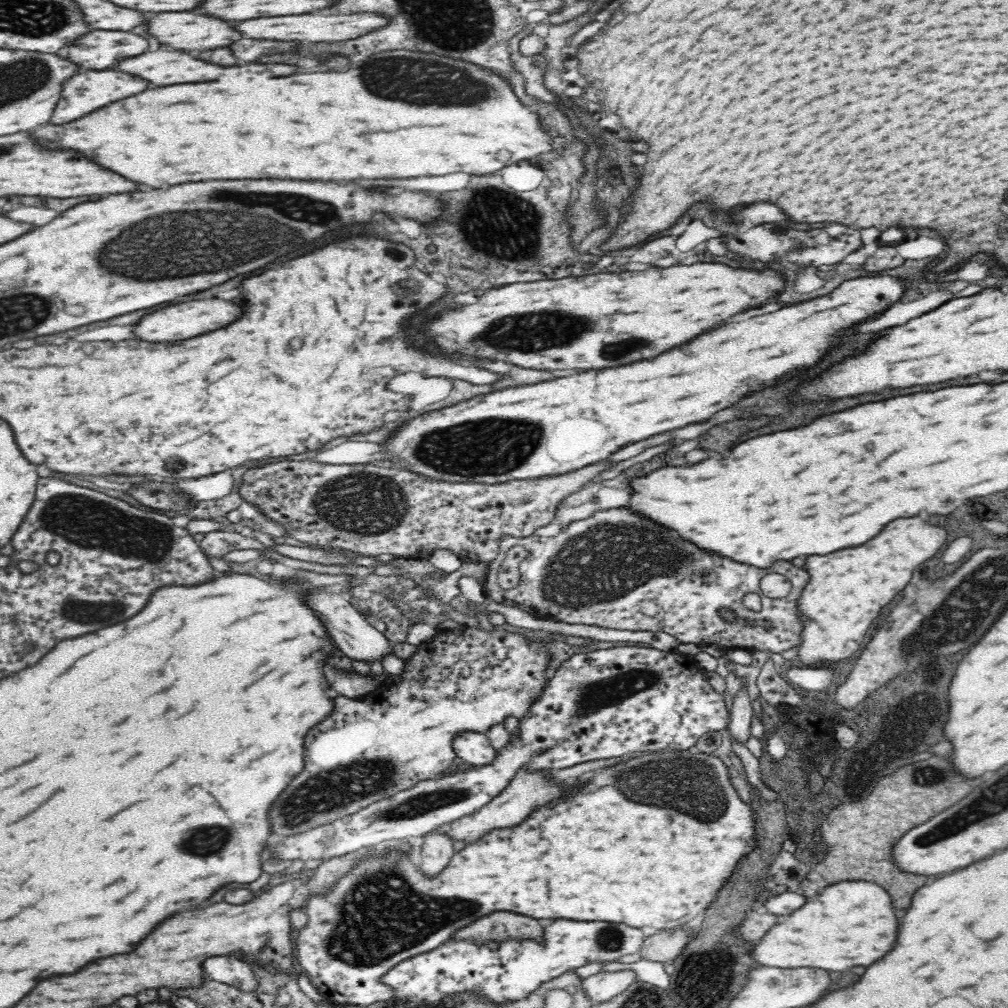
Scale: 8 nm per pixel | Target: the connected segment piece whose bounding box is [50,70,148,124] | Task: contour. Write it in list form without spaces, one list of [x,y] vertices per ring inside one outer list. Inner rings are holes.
[[[86,70],[82,74],[74,74],[70,76],[66,82],[62,82],[62,94],[60,94],[60,100],[54,108],[54,114],[52,114],[52,124],[66,124],[66,122],[72,122],[84,114],[90,114],[94,112],[96,108],[102,108],[110,102],[116,102],[116,100],[122,100],[122,98],[128,98],[128,96],[134,96],[138,92],[142,92],[148,84],[144,80],[138,80],[134,76],[128,76],[128,74],[122,74],[122,72],[116,72],[116,70],[100,70],[100,72],[92,72],[92,70]]]

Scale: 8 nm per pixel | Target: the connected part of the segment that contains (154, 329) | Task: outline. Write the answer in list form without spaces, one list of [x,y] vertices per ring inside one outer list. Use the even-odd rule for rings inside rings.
[[[192,300],[192,302],[182,302],[176,306],[166,306],[158,312],[146,314],[138,320],[138,324],[134,326],[134,338],[138,340],[146,340],[146,342],[176,342],[176,340],[186,340],[186,338],[194,338],[200,334],[206,334],[214,328],[226,326],[234,320],[234,316],[238,316],[238,308],[232,302],[226,300]]]

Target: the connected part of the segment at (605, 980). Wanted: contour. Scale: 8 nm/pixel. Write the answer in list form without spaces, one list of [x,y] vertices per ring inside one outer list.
[[[632,970],[616,972],[616,974],[596,974],[582,982],[582,992],[594,1004],[602,1004],[622,994],[636,978],[638,976]]]

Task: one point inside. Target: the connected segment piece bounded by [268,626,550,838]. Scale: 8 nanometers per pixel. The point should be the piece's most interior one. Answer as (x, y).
(466, 680)

